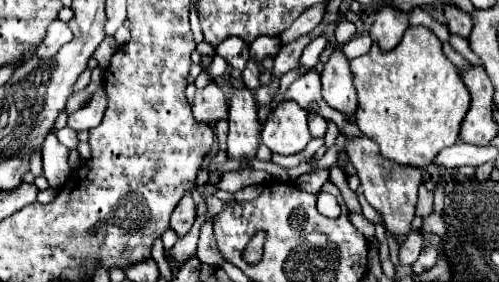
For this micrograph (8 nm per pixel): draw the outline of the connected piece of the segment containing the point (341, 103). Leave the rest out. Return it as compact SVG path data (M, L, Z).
M339 48L325 62L325 68L321 72L321 84L323 84L323 92L321 92L323 100L331 108L353 118L355 106L359 106L359 102L357 102L357 92L353 88L349 60Z

